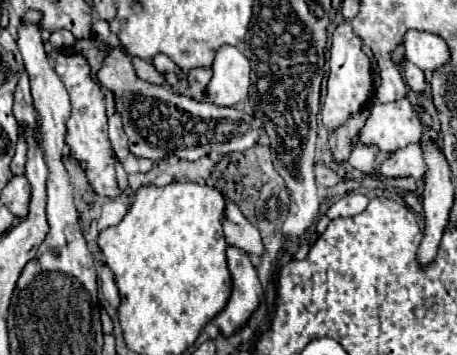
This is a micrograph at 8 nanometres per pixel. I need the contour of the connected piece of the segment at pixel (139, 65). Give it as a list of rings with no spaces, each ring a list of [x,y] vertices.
[[[121,44],[119,45],[119,48],[130,57],[131,63],[140,79],[151,84],[163,85],[163,74],[161,75],[159,71],[155,70],[149,62],[138,57],[131,56]]]

